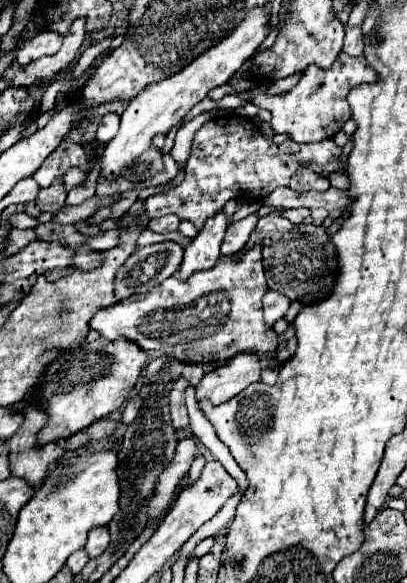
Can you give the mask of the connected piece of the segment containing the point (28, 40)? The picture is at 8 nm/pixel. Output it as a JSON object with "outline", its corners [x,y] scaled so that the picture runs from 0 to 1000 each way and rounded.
{"outline":[[[93,53],[84,60],[59,57],[54,81],[39,84],[39,105],[59,115],[108,94],[138,94],[152,81],[152,60],[128,53]]]}

